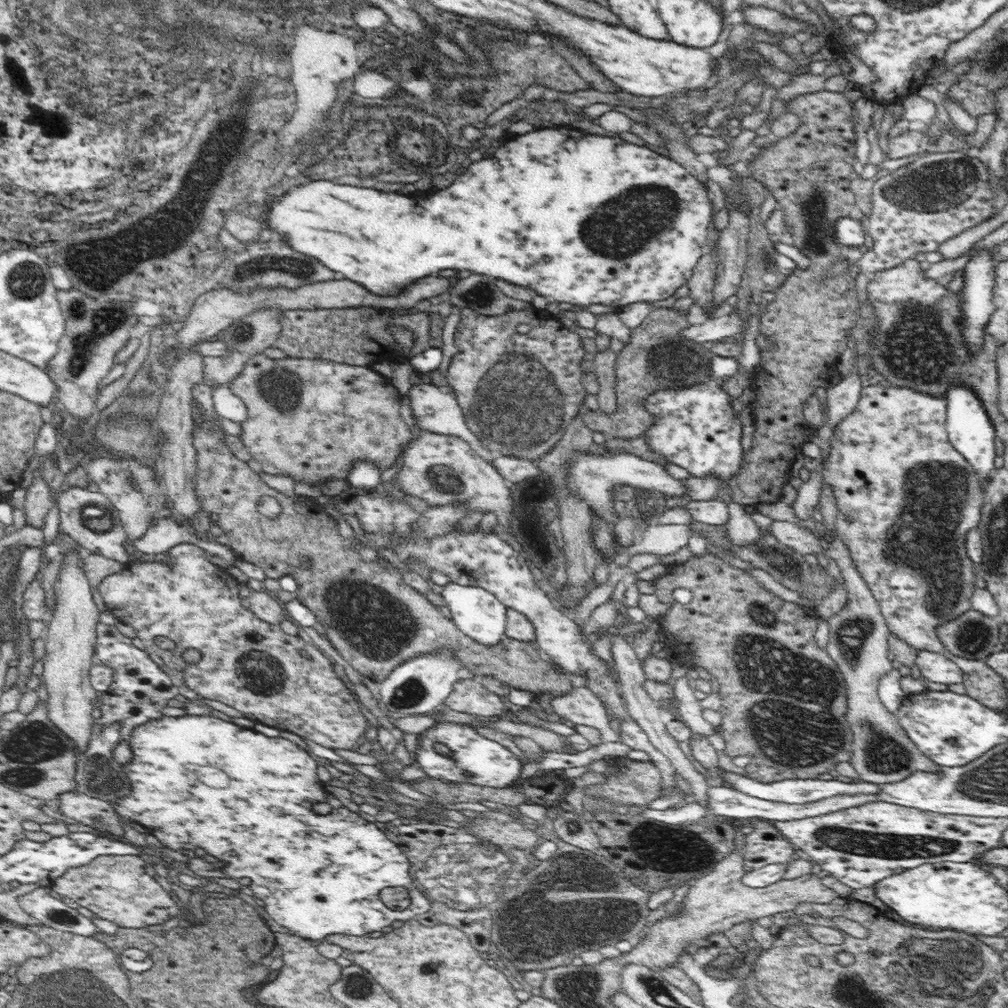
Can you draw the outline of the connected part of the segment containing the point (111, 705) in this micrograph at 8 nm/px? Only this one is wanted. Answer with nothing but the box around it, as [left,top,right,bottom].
[92,623,178,742]

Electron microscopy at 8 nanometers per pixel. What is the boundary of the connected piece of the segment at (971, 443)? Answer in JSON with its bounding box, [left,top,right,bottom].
[946,385,1000,485]

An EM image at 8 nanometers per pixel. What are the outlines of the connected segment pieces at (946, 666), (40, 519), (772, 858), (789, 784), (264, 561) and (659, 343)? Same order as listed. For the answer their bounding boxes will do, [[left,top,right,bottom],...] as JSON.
[[915,650,963,685],[23,476,52,529],[743,819,795,868],[722,770,880,804],[193,420,572,696],[581,308,715,439]]

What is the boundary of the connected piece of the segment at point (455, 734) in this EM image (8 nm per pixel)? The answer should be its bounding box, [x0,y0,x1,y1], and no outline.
[412,722,521,788]

